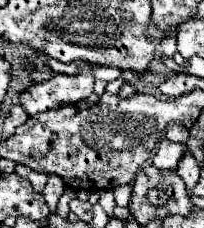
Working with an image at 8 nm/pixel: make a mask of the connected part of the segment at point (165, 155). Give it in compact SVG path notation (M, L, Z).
M163 139L159 143L159 149L151 161L151 165L155 165L157 169L175 169L175 163L179 163L179 155L183 155L187 147L181 143L171 143L167 139Z

